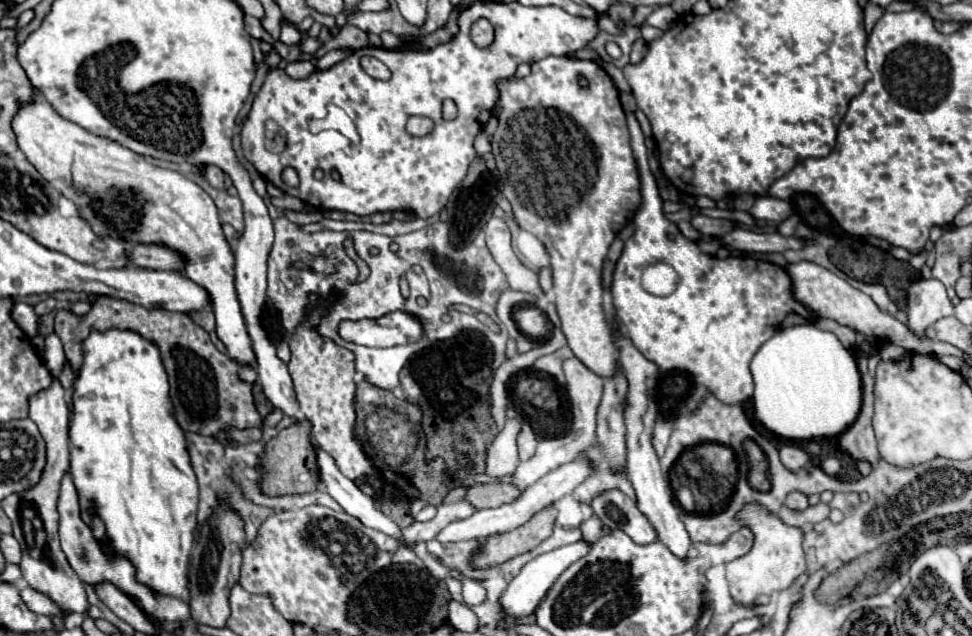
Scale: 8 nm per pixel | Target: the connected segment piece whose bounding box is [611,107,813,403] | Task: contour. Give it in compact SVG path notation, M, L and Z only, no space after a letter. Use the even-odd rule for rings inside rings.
M625 107L625 114L631 147L635 153L635 161L639 165L641 173L641 195L643 203L639 207L639 213L633 217L635 221L635 237L629 237L625 241L623 255L617 261L615 273L613 273L613 305L617 313L617 321L623 327L623 333L631 339L631 343L653 363L657 363L663 371L671 369L683 369L693 375L695 383L705 385L719 401L727 403L741 403L747 397L753 395L753 377L749 371L749 363L755 357L755 353L761 349L761 345L771 337L771 333L787 327L787 325L799 325L799 323L813 323L811 313L793 299L791 293L791 279L783 267L777 267L767 261L757 261L751 257L709 257L703 255L695 241L683 237L675 223L671 223L663 215L663 199L659 197L657 181L653 173L649 171L647 163L647 149L643 143L643 131L633 112ZM653 263L667 263L675 269L679 283L675 293L657 297L643 289L641 275L643 271Z

